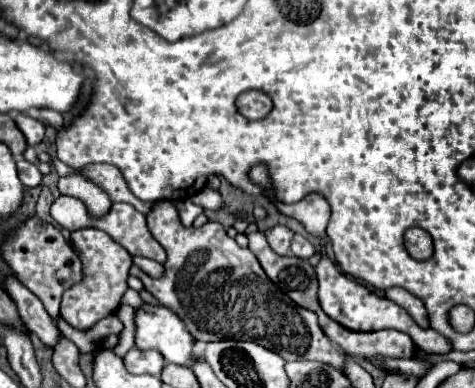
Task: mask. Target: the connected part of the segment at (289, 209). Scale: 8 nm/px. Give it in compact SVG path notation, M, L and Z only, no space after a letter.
M309 194L307 198L295 204L275 202L275 206L279 208L279 212L303 222L311 234L325 234L325 228L331 216L331 208L329 208L329 202L321 194Z

